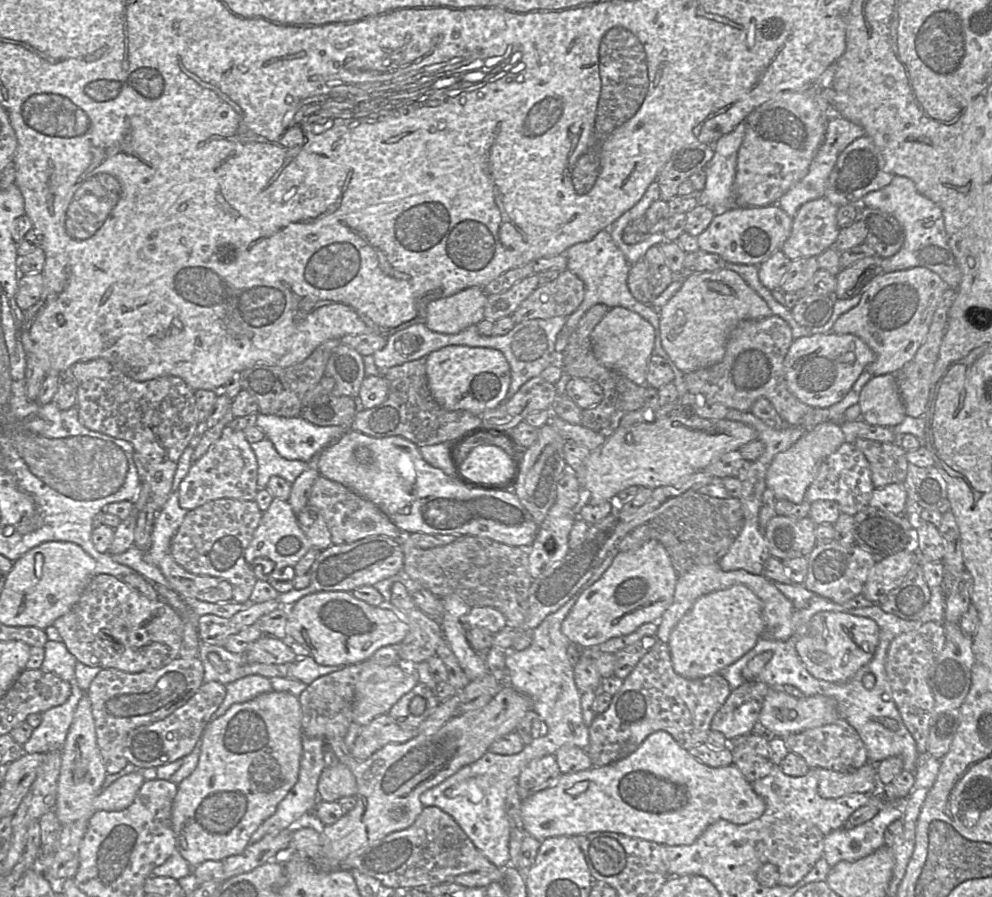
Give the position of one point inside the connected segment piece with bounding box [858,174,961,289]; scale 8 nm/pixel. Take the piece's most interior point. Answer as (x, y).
(925, 244)

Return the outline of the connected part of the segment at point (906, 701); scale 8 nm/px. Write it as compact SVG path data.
M926 622L917 630L896 636L887 652L885 667L892 688L892 699L916 742L919 756L927 753L930 718L935 704L934 695L928 684L928 673L944 645L943 623Z

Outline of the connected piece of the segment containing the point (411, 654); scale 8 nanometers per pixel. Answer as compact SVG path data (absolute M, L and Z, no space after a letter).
M402 581L391 587L390 604L409 625L409 631L399 644L401 662L415 665L436 655L436 648L443 639L438 620L422 612L414 603L408 588Z

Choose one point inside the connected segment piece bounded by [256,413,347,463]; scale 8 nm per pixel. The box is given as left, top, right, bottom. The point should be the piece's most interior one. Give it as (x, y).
(294, 438)

